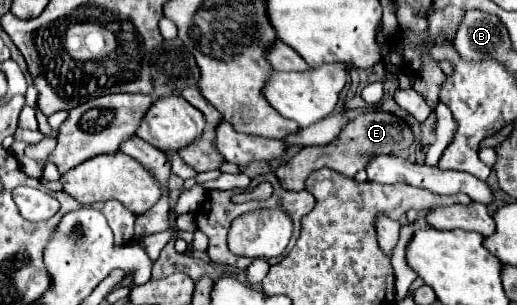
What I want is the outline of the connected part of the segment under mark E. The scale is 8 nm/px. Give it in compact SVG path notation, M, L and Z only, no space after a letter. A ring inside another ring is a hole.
M365 113L349 121L341 133L337 135L335 141L327 145L311 145L311 147L301 147L293 157L285 159L283 163L277 165L275 175L281 183L281 187L291 189L291 191L301 191L305 189L305 179L309 177L309 171L317 171L321 167L329 167L333 171L339 171L341 175L355 177L357 171L365 169L367 161L371 155L397 155L403 149L413 145L413 135L411 129L405 125L405 121L397 119L395 115L389 113Z

